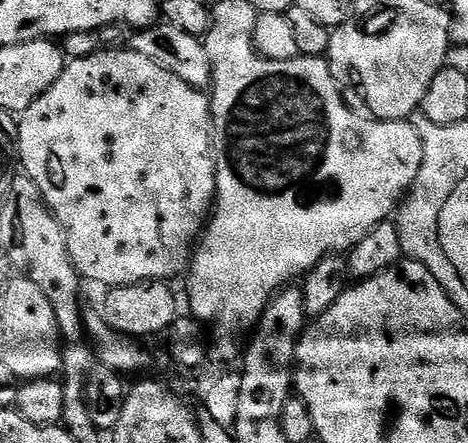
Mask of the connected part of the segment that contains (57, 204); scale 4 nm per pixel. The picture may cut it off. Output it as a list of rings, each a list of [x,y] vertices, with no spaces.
[[[100,49],[95,55],[89,55],[83,59],[69,60],[65,69],[60,73],[58,80],[55,81],[27,111],[21,112],[20,118],[17,120],[17,125],[18,141],[16,144],[16,155],[20,160],[21,170],[29,179],[36,181],[36,185],[40,189],[44,201],[50,206],[51,213],[58,218],[58,224],[61,225],[63,231],[66,233],[66,244],[68,245],[70,260],[74,262],[74,267],[78,270],[78,274],[83,280],[89,281],[89,279],[91,279],[94,283],[103,283],[103,288],[109,289],[111,287],[132,285],[133,283],[170,281],[173,280],[173,275],[178,275],[181,271],[183,274],[183,272],[189,268],[192,252],[195,250],[196,244],[199,242],[200,236],[208,222],[208,216],[211,214],[214,206],[214,197],[216,195],[214,137],[210,126],[210,101],[206,91],[197,91],[192,85],[188,85],[188,81],[180,81],[180,77],[176,77],[176,73],[168,73],[168,69],[160,69],[160,65],[156,65],[156,61],[148,61],[148,57],[140,57],[140,53],[136,53],[135,51],[129,49]]]

